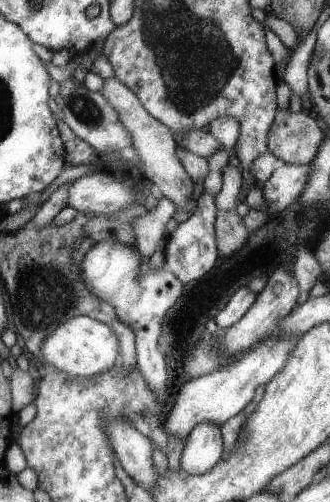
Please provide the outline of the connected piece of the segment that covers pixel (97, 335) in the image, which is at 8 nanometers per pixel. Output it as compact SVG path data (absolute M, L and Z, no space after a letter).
M88 316L71 317L49 332L43 339L40 353L50 369L85 378L114 367L120 359L116 335L107 324Z

